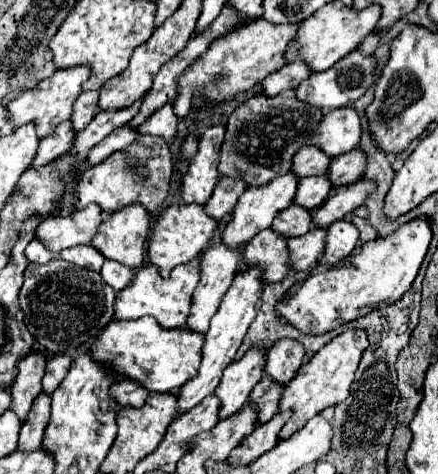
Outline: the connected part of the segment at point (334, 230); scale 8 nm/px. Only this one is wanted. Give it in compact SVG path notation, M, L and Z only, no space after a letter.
M334 221L326 229L326 245L324 245L324 259L330 265L340 263L346 259L352 249L358 245L358 229L350 221Z

